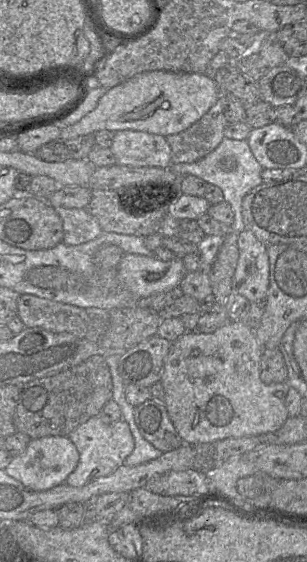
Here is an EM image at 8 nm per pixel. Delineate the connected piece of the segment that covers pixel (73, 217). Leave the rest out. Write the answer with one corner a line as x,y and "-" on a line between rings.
54,208
63,223
63,243
79,245
96,239
102,229
96,218
86,209

